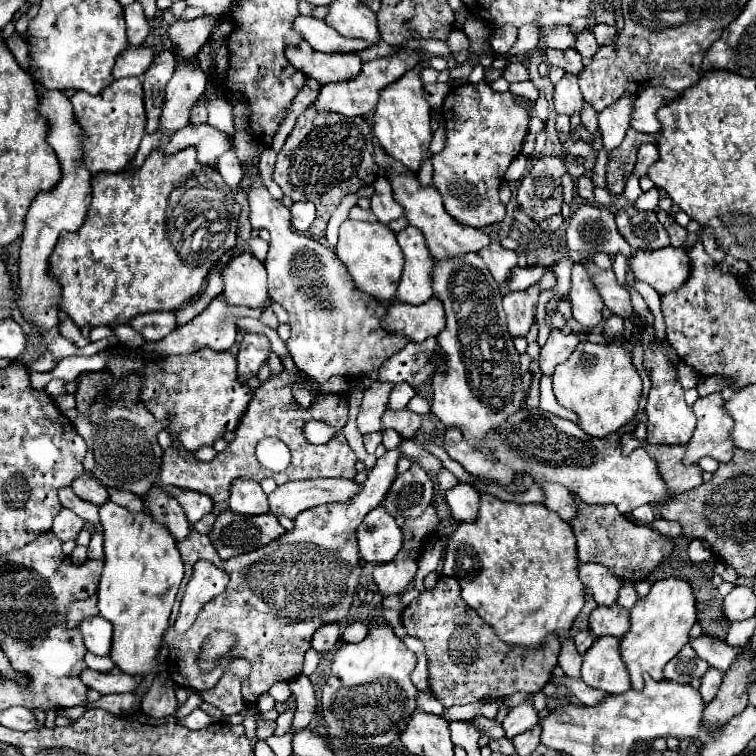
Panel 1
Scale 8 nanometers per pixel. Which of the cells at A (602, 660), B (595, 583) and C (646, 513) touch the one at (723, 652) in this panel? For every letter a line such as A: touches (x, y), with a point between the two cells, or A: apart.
A: apart
B: apart
C: apart

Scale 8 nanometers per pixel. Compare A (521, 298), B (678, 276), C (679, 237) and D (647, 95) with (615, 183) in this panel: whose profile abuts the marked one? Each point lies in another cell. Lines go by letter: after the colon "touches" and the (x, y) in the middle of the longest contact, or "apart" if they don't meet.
A: apart
B: apart
C: apart
D: touches (642, 132)

